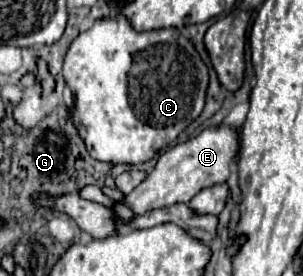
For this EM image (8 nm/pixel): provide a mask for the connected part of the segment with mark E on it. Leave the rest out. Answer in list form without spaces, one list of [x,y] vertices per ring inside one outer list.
[[[208,128],[202,130],[198,136],[168,148],[156,162],[154,170],[146,174],[146,178],[130,192],[124,194],[120,204],[128,206],[134,216],[142,216],[150,210],[172,206],[178,202],[188,204],[200,190],[210,188],[214,184],[224,184],[230,176],[230,160],[236,156],[238,150],[238,134],[234,128]]]

